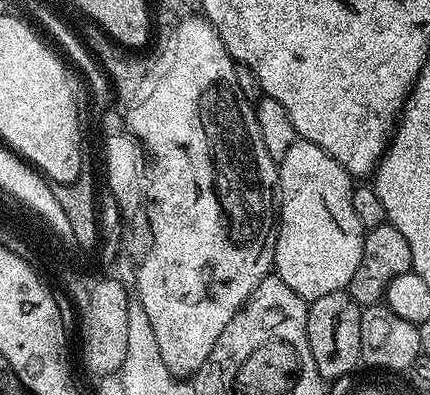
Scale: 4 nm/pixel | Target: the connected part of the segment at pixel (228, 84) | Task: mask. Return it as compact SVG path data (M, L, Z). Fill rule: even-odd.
M182 17L177 20L177 23L181 25L182 30L178 31L178 35L175 35L173 42L166 48L165 54L162 55L162 63L158 63L158 67L154 67L154 74L150 75L150 78L142 83L142 90L138 91L138 96L134 96L134 107L130 107L130 115L126 115L126 123L130 123L130 131L126 131L126 135L118 135L118 139L114 139L114 143L104 143L104 153L106 153L106 179L110 182L107 183L108 189L115 195L119 209L122 212L122 221L125 230L128 232L128 245L130 241L130 259L134 262L134 287L138 290L138 295L136 295L137 302L144 305L144 313L148 313L148 321L152 321L152 333L156 333L156 345L160 345L160 357L167 369L179 377L194 377L202 370L204 361L208 361L208 353L212 353L212 345L216 345L216 341L220 337L220 333L224 333L228 321L232 321L232 317L236 317L236 313L246 304L247 297L252 293L252 289L256 289L256 285L260 280L264 276L271 274L274 265L274 234L276 231L275 187L278 182L278 165L275 159L268 157L268 149L264 149L264 141L260 137L260 125L256 125L254 104L247 101L244 93L240 93L240 85L236 85L235 62L230 58L226 51L226 46L220 41L220 37L209 19L205 17Z

